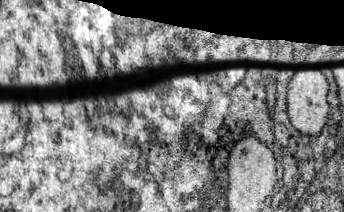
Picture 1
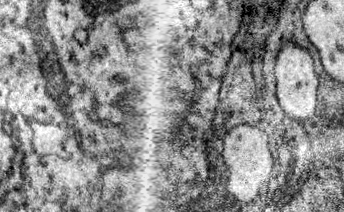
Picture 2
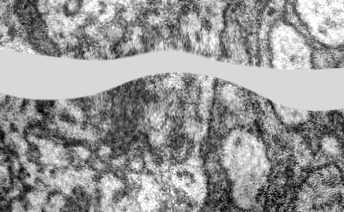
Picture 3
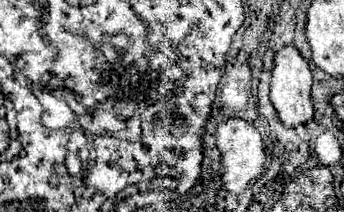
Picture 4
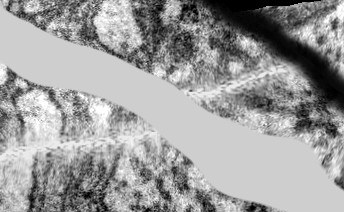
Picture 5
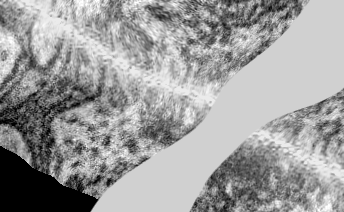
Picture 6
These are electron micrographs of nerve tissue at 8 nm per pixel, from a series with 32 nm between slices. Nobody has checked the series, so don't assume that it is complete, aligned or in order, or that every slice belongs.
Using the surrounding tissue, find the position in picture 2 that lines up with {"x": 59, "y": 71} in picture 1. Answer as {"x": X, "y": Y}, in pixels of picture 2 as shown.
{"x": 32, "y": 55}

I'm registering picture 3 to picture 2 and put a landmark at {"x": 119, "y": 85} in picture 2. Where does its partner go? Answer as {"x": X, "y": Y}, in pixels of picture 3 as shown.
{"x": 111, "y": 53}

